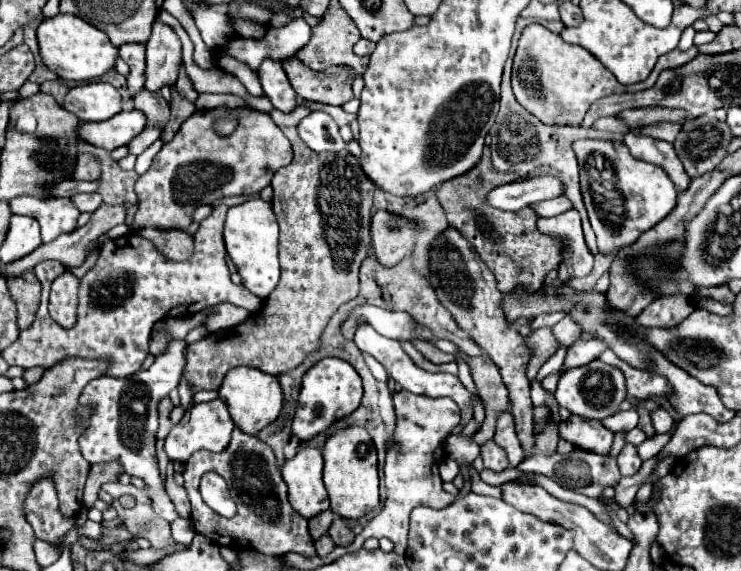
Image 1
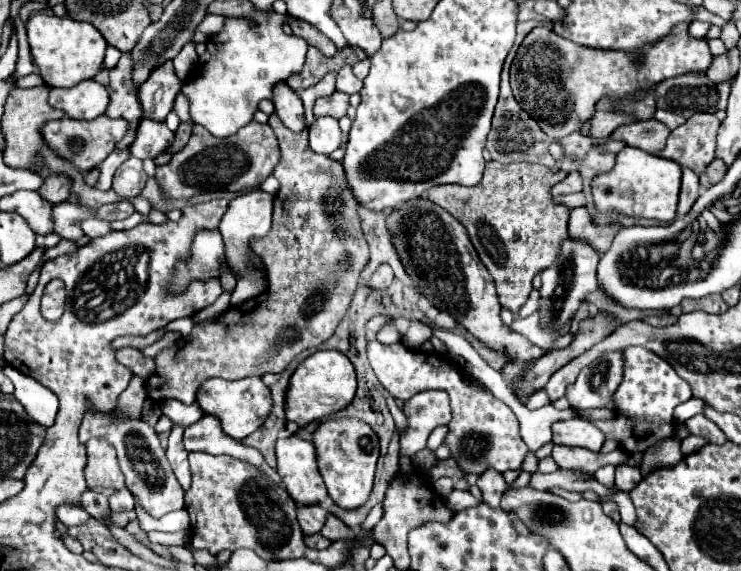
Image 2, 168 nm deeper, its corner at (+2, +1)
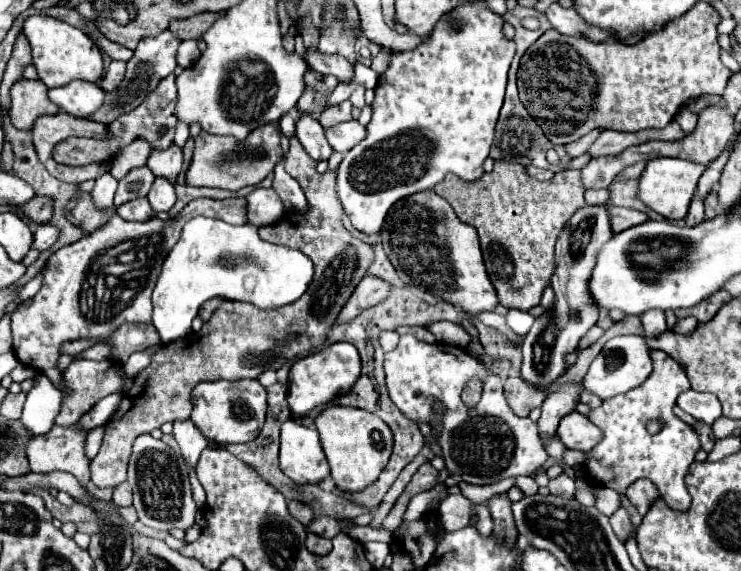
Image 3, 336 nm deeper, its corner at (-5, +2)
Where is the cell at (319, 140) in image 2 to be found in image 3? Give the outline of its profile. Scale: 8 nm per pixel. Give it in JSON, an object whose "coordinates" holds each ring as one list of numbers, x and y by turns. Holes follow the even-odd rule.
{"coordinates":[[344,121,338,125,332,125,330,129,324,129,324,137,330,143,330,147,338,153,350,151,358,141,366,137,366,127,362,127,358,121]]}

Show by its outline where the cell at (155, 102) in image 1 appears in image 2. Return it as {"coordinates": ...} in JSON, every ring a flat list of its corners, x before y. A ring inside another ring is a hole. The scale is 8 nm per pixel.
{"coordinates":[[143,120,139,124,139,134,131,144,131,154,139,160,145,158,153,160,159,154,163,154,171,146,171,142,173,142,173,132,165,124]]}

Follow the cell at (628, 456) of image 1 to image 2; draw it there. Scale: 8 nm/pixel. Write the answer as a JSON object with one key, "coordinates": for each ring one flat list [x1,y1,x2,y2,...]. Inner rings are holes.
{"coordinates":[[617,466,617,472,615,472,615,486,621,490,621,492,631,492,639,482,643,480,641,472,635,470,635,466]]}

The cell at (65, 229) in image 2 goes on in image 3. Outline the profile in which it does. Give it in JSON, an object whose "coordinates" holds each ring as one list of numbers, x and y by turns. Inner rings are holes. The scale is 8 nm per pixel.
{"coordinates":[[48,221,48,225,40,225,36,229,32,247,40,249,40,251,46,251,46,249,50,249,54,245,54,241,58,241,58,237,60,237,60,229,52,221]]}

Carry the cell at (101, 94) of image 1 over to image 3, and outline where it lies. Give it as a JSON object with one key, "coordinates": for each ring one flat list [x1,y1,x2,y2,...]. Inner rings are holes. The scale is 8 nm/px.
{"coordinates":[[70,81,64,87,56,87,48,91,52,103,56,103,64,113,74,117,90,117,106,97,106,91,100,89,98,83,90,81]]}

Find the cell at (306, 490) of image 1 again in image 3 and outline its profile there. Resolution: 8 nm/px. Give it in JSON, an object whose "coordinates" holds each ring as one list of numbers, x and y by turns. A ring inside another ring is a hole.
{"coordinates":[[294,419,282,425,280,469,298,485,320,483,330,475,316,429,304,427]]}

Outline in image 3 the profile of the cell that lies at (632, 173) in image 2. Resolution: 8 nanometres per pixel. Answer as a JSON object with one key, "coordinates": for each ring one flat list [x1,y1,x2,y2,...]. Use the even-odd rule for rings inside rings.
{"coordinates":[[652,159,652,161,648,161,648,165,644,167,644,171,638,179,636,197,646,207,650,207,652,211,660,213,666,219,684,219,702,171,704,171,702,165,684,161,684,159]]}

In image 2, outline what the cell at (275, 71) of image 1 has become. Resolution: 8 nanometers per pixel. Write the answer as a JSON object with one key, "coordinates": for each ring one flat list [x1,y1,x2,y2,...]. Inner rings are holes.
{"coordinates":[[279,86,279,90,275,90,275,112,281,118,281,122,293,130,293,132,303,132,305,128,305,114,303,114,303,104,301,98,287,86]]}

